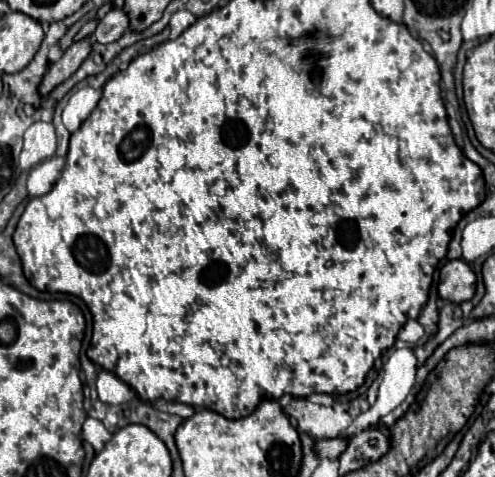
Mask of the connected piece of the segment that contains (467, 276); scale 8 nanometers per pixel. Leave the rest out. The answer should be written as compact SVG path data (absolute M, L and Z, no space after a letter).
M449 260L441 268L439 296L449 302L465 302L475 294L475 272L465 260Z

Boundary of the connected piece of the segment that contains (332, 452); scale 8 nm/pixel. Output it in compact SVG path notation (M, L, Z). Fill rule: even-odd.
M339 438L339 440L319 440L317 442L317 454L321 458L339 458L343 448L345 448L345 438Z

